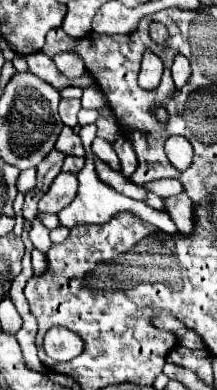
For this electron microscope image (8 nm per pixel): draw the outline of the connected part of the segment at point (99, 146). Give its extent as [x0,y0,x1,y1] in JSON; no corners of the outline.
[92,138,120,172]

